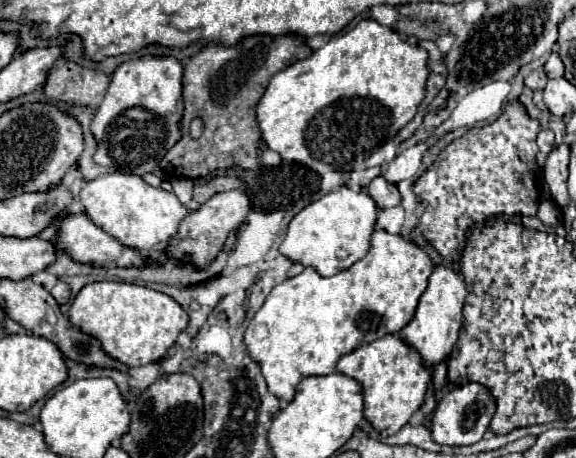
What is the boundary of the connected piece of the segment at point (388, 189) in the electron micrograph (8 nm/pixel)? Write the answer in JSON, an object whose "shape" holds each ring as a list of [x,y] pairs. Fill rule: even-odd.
{"shape":[[[375,177],[369,187],[367,187],[371,199],[377,203],[379,209],[389,209],[389,207],[397,207],[401,203],[401,195],[397,191],[397,185],[387,183],[383,177]]]}

